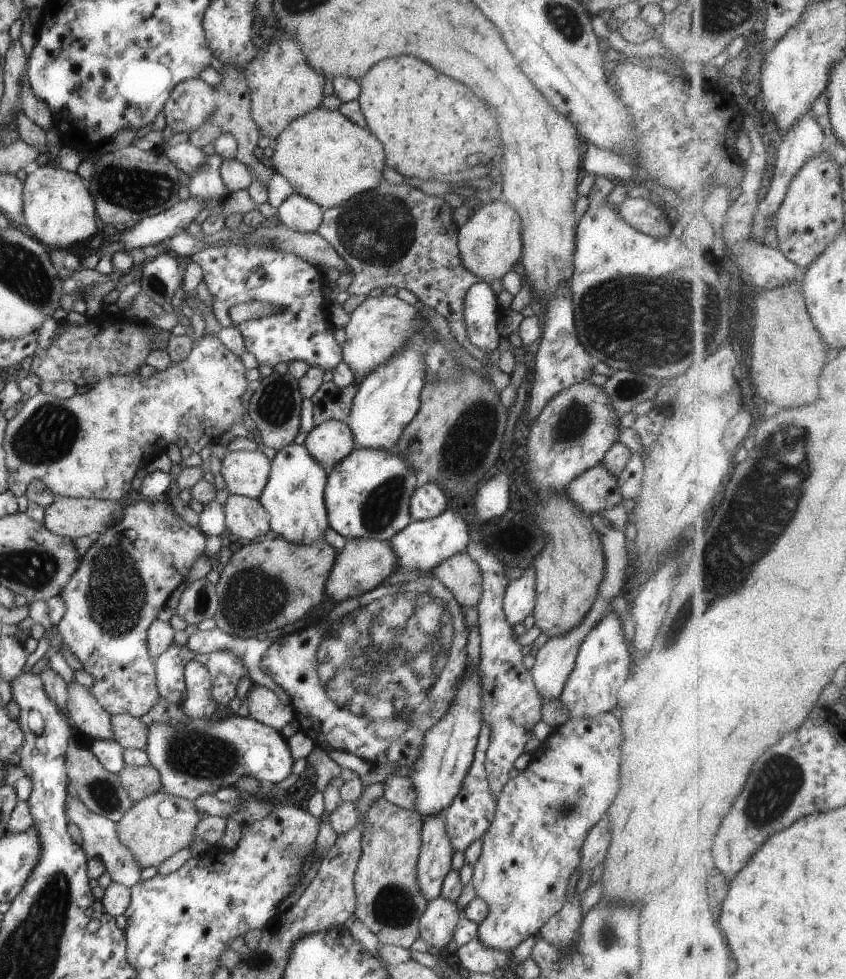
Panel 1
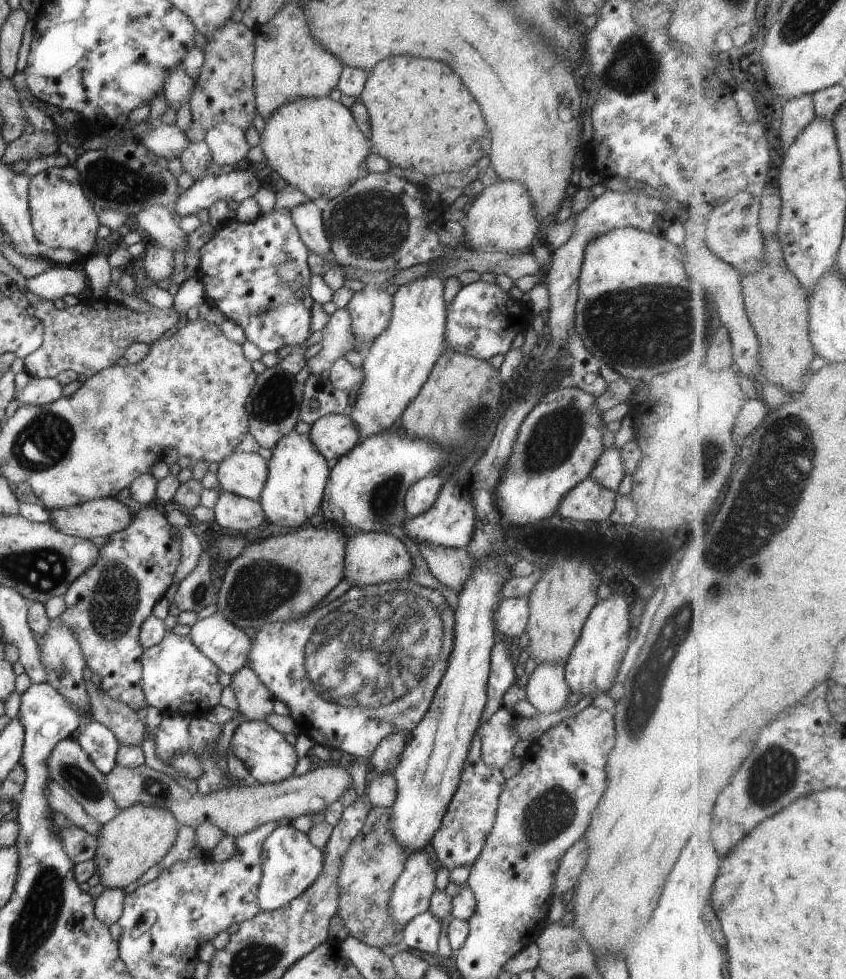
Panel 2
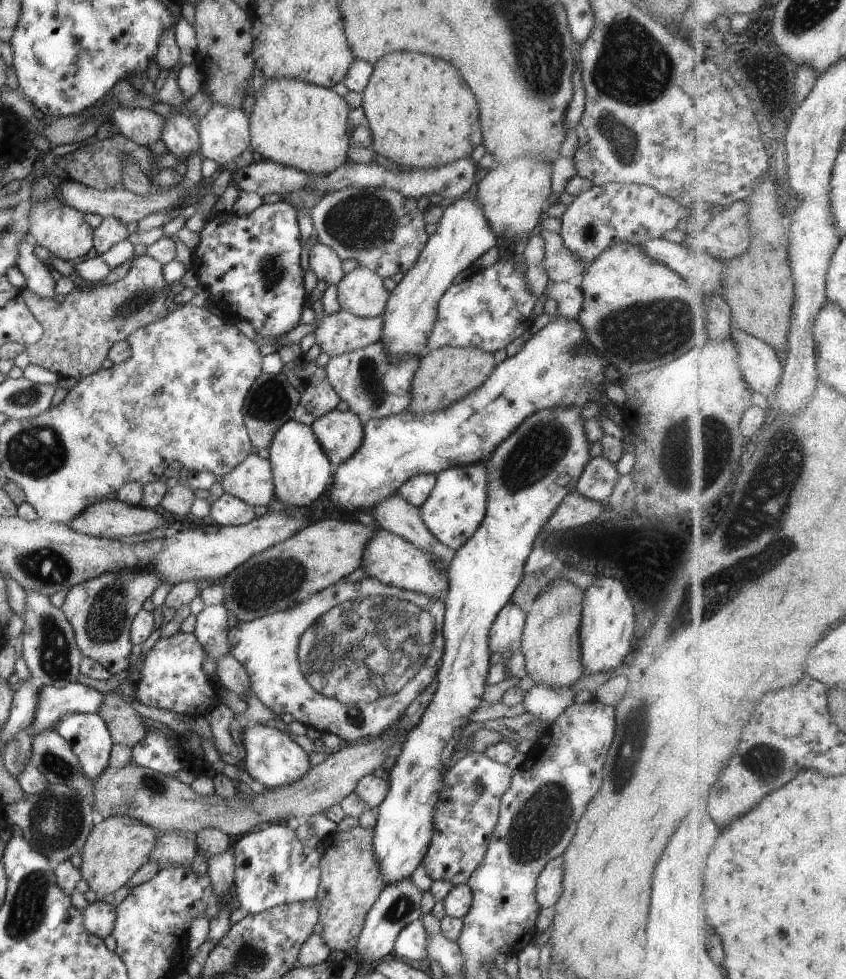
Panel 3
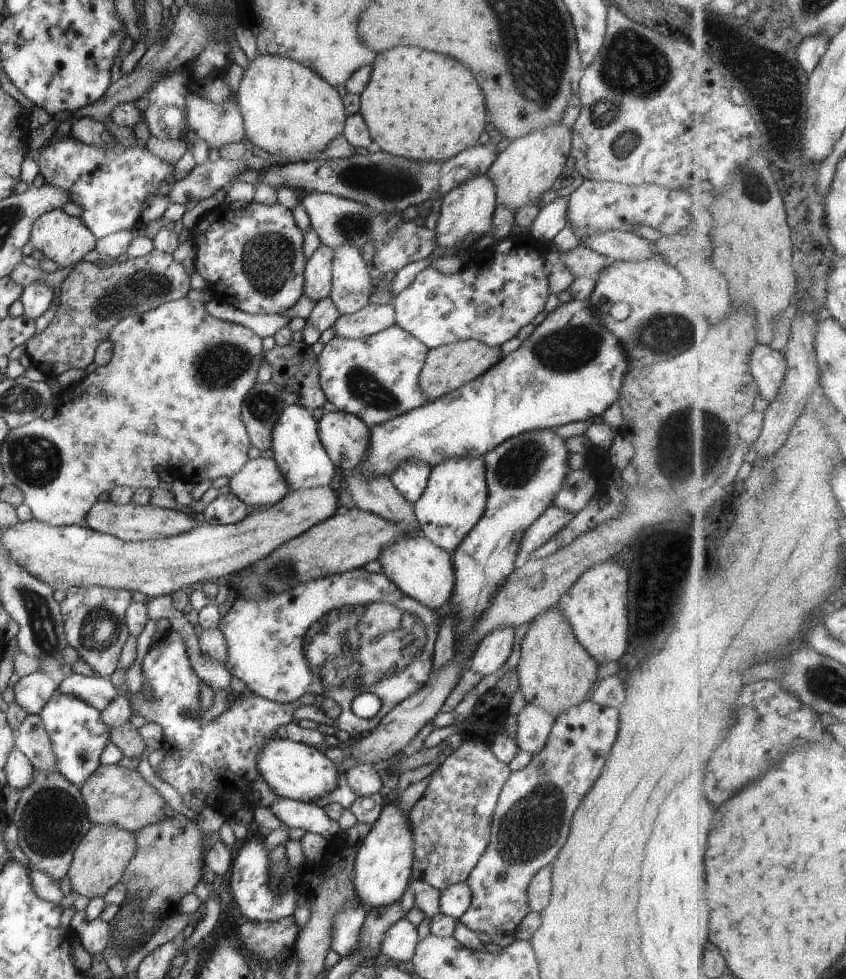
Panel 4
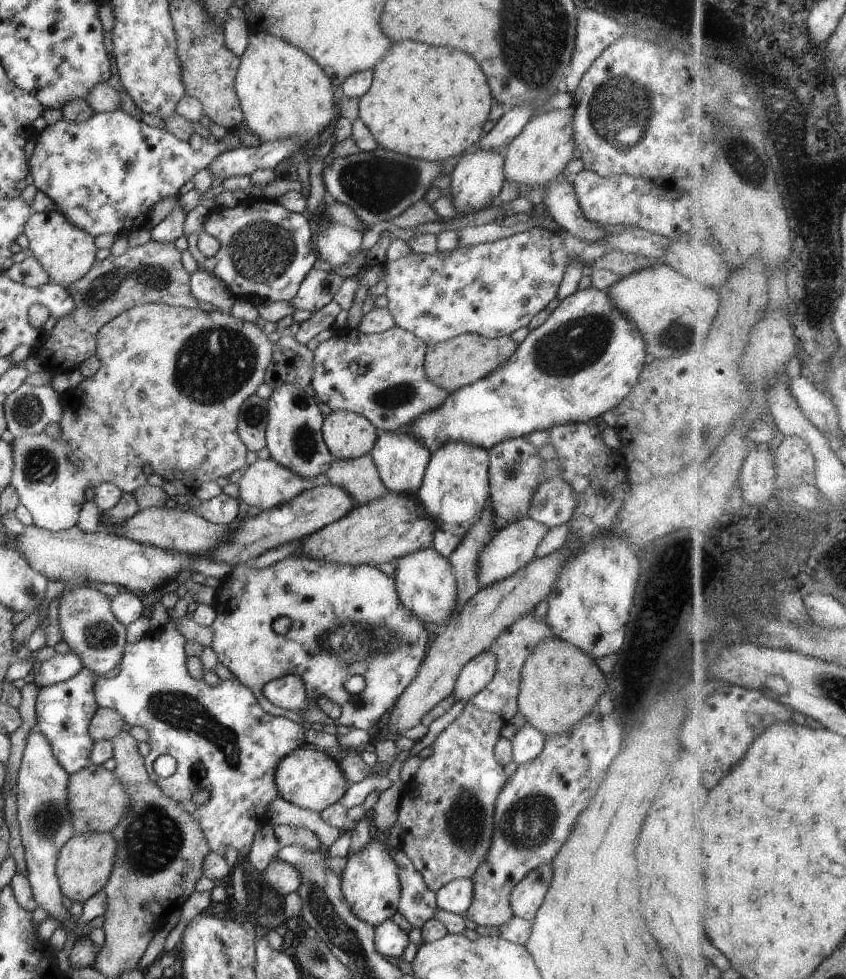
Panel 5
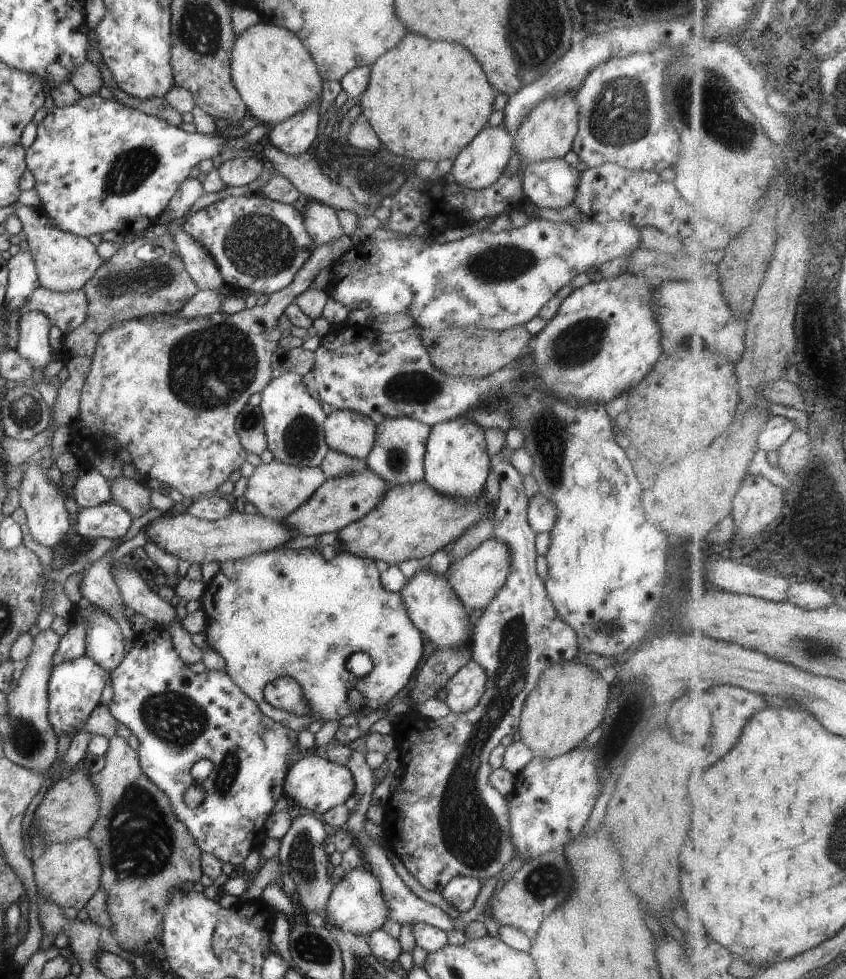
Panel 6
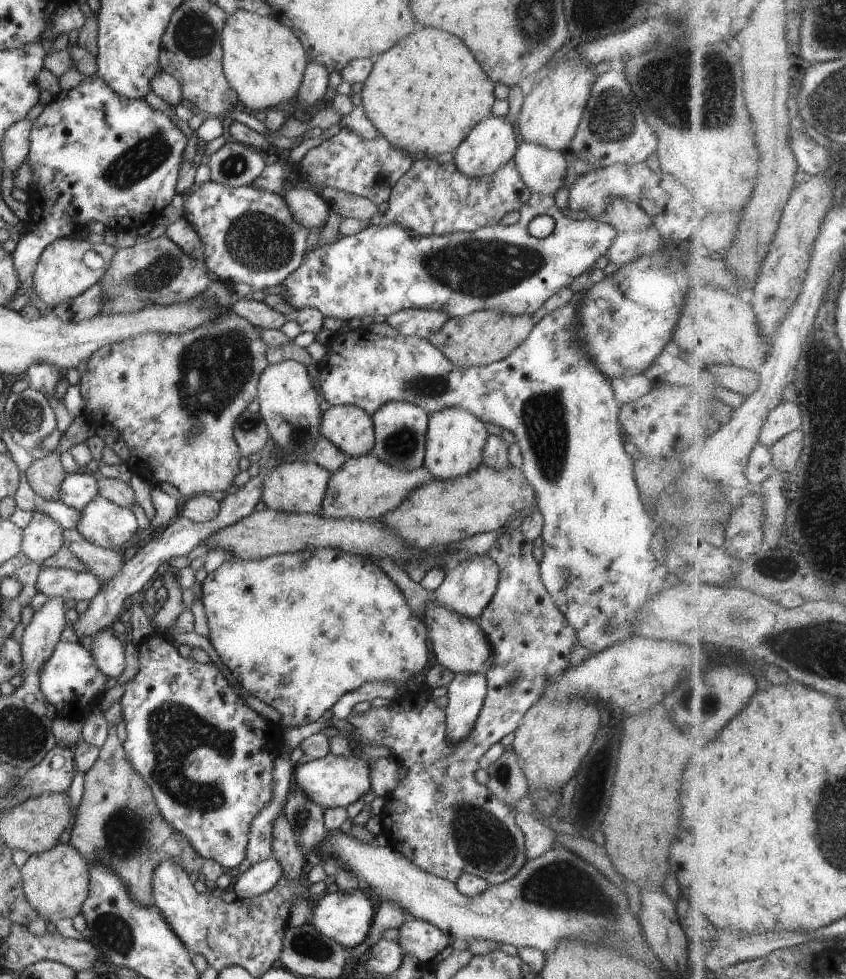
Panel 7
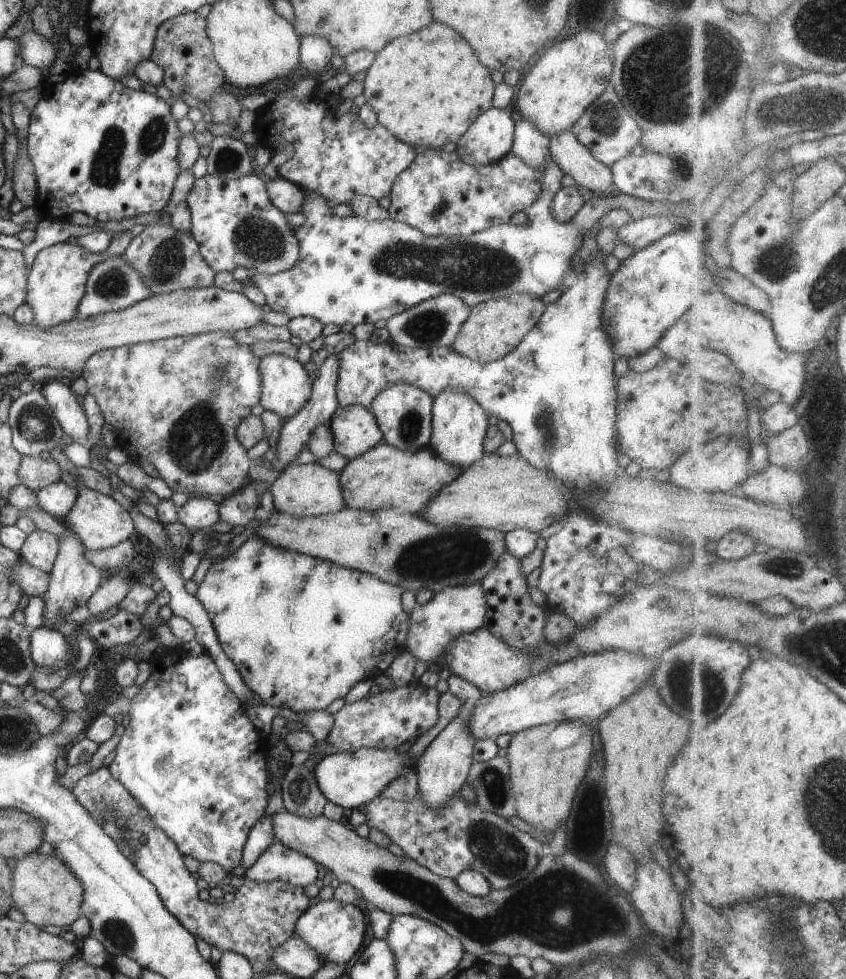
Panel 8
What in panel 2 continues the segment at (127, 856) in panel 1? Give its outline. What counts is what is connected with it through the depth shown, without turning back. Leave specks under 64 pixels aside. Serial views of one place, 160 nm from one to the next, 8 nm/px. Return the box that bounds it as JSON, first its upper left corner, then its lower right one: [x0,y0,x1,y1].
[45,781,101,835]

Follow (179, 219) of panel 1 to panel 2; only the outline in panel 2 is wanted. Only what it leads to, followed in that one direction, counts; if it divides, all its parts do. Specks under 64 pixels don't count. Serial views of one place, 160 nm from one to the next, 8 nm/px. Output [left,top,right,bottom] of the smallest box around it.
[174,172,261,218]

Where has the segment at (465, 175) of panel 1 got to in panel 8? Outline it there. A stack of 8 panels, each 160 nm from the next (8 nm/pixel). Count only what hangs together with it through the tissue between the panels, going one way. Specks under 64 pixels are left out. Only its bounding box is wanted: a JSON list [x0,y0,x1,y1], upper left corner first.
[362,22,494,149]

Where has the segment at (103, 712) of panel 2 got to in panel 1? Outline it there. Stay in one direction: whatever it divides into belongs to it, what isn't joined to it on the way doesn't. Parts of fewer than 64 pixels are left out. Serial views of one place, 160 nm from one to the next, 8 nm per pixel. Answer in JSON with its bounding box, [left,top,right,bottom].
[110,713,148,750]

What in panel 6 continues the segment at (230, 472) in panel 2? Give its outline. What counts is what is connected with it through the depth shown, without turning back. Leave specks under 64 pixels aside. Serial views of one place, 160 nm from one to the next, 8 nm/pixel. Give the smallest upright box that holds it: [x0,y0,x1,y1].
[244,459,326,521]

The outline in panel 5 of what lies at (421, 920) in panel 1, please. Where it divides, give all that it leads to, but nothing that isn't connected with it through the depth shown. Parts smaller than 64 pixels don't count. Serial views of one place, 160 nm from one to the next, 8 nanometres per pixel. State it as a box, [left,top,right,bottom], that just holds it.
[374,919,408,958]

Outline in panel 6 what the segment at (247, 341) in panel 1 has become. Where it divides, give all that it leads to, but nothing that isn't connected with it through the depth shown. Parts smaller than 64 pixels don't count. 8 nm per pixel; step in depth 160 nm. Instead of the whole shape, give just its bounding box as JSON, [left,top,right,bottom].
[179,194,316,295]

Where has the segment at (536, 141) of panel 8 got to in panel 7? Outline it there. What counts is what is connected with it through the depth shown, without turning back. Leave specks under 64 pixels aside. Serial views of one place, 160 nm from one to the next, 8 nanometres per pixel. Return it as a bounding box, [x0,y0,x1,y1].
[512,141,567,197]

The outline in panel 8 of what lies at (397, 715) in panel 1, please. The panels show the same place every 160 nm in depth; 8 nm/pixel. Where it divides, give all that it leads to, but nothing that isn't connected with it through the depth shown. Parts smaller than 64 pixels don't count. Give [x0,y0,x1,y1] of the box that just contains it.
[194,534,408,713]

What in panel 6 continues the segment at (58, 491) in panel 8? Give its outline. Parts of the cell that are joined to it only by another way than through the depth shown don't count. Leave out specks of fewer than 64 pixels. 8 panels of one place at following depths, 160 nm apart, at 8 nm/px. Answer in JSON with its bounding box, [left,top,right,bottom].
[71,468,111,508]

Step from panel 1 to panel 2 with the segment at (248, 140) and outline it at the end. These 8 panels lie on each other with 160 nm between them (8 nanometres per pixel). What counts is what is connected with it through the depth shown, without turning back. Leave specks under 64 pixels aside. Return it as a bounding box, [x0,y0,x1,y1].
[189,21,256,132]

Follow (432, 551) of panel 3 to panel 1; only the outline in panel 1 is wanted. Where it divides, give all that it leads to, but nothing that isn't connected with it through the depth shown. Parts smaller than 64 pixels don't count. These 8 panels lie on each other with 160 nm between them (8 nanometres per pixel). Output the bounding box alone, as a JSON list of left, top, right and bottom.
[434,552,482,608]

